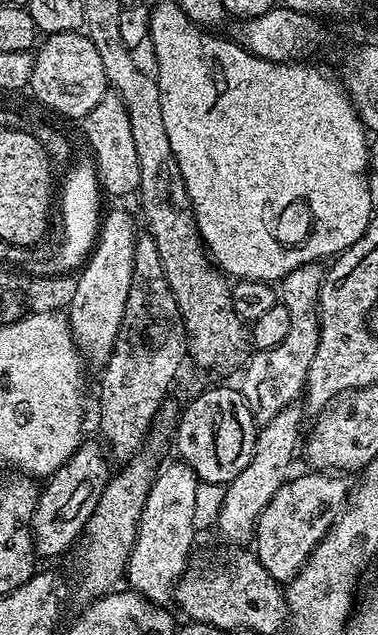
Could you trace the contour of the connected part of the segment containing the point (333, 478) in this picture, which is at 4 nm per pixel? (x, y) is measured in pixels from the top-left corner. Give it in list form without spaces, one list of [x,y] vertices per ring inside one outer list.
[[[308,473],[309,475],[297,475],[285,480],[285,484],[275,489],[275,497],[267,501],[267,509],[259,513],[257,530],[255,532],[255,554],[257,560],[267,569],[267,573],[278,583],[288,584],[299,573],[299,569],[311,557],[315,545],[323,541],[325,534],[333,528],[333,522],[341,515],[347,506],[347,500],[351,494],[351,483],[348,483],[346,476],[341,473]]]

